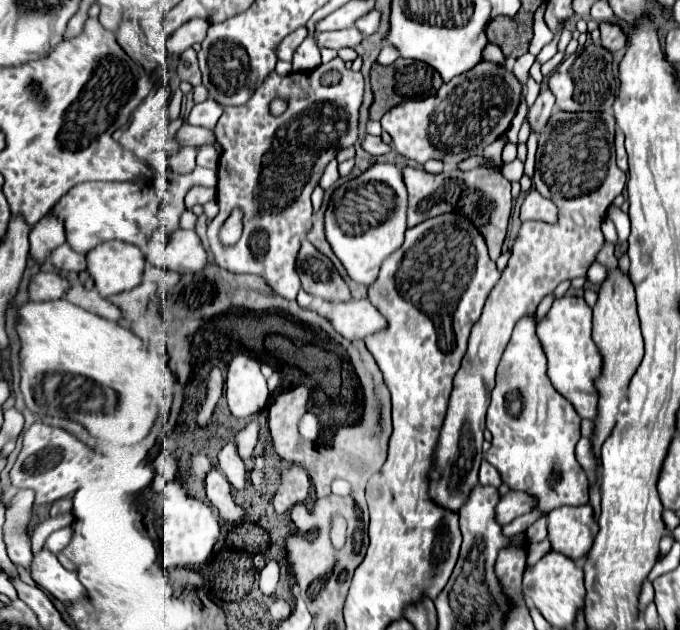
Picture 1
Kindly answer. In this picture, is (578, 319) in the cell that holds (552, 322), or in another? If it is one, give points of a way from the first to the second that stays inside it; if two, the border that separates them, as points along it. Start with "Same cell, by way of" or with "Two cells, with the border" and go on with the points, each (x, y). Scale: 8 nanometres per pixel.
Same cell, by way of (578, 316)

